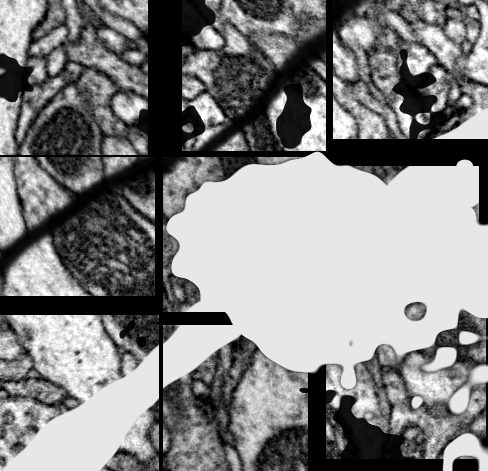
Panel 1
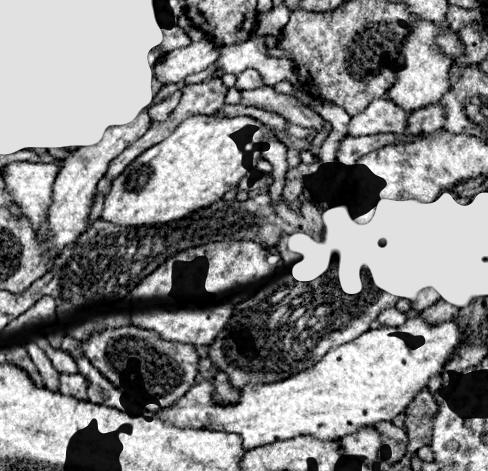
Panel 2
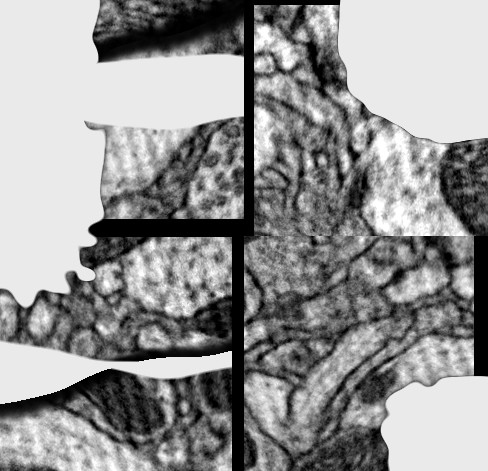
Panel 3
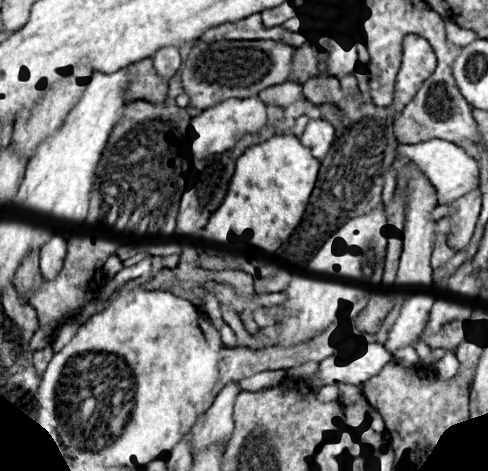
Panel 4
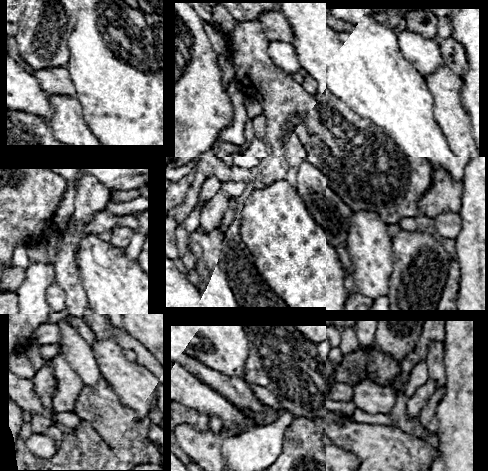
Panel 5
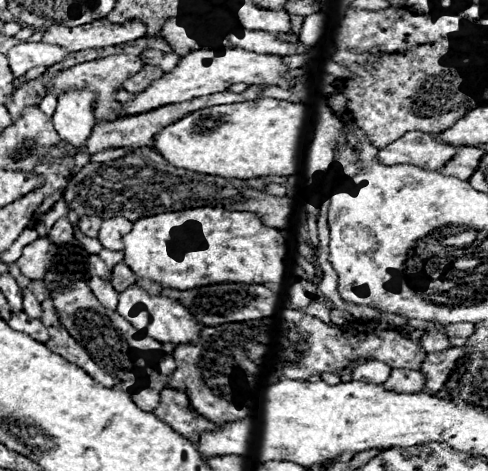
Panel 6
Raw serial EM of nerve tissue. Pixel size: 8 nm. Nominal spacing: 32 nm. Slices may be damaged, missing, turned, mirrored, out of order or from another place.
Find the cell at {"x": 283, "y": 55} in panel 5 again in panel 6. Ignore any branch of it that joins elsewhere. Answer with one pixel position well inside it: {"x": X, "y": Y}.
{"x": 374, "y": 371}

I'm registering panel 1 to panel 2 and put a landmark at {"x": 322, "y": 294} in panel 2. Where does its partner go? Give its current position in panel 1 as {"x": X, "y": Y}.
{"x": 142, "y": 278}

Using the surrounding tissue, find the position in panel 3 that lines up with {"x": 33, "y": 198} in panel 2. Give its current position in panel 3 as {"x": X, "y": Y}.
{"x": 268, "y": 407}

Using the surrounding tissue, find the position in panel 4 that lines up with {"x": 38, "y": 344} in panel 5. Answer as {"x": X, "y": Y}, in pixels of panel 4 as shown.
{"x": 419, "y": 361}

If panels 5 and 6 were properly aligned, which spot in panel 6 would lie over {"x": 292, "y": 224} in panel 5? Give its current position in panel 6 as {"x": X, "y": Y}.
{"x": 228, "y": 261}

